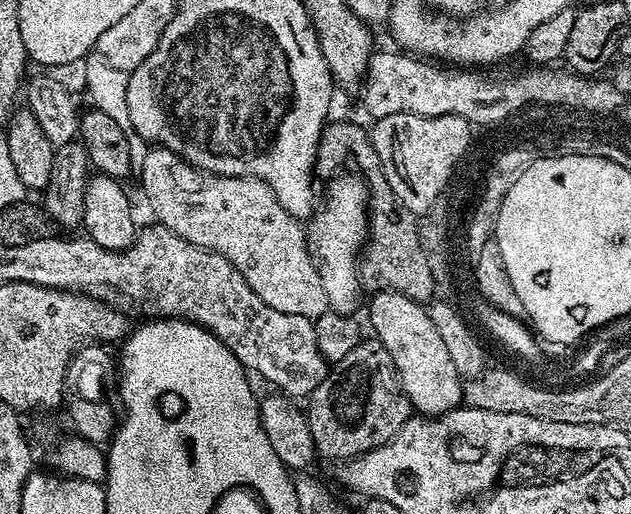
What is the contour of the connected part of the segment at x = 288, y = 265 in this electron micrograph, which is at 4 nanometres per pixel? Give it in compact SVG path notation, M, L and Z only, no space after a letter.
M159 146L149 147L146 158L143 159L142 166L138 171L138 177L140 177L141 186L144 187L144 196L148 199L148 208L156 215L153 216L155 223L169 228L174 234L178 234L178 238L186 238L186 242L190 242L194 246L222 254L222 258L226 258L226 262L230 262L234 266L234 270L238 270L238 274L242 274L242 278L246 278L246 286L250 286L250 290L254 290L254 294L258 294L258 298L262 298L262 302L266 302L266 306L274 306L274 310L282 310L282 314L298 314L313 322L321 314L329 311L326 290L322 287L319 267L312 253L308 250L305 225L293 218L286 210L282 210L282 202L278 202L274 190L270 190L270 186L266 186L266 182L255 180L249 176L219 176L213 172L204 172L201 168L195 168L192 164L188 164L170 149Z

